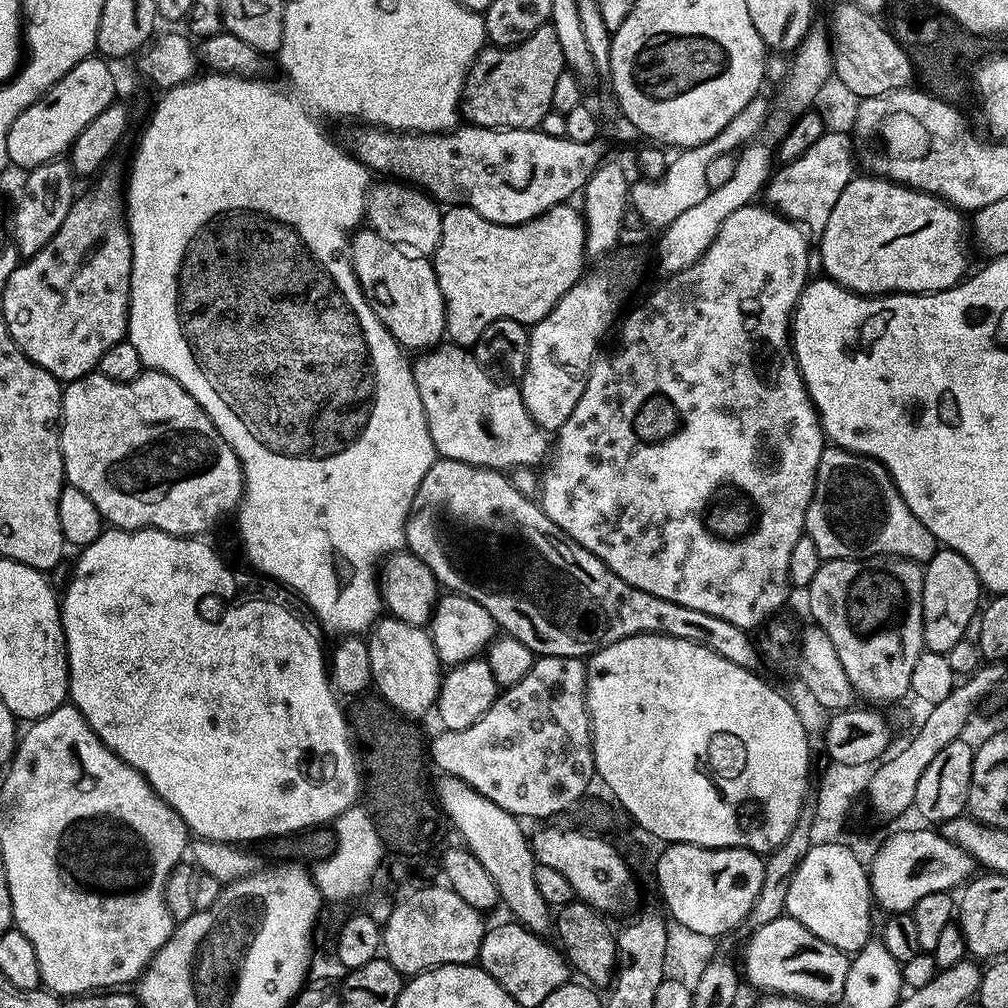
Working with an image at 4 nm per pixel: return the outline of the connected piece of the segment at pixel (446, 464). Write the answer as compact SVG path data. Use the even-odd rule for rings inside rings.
M440 458L430 466L426 478L422 478L422 482L418 486L412 509L408 512L408 522L404 526L406 548L418 558L422 558L422 562L426 562L426 566L430 566L437 581L443 587L445 584L448 587L445 589L449 593L459 594L478 602L478 606L482 606L492 615L493 620L496 621L497 629L503 630L507 635L517 639L518 642L522 642L523 646L528 647L537 657L575 656L587 658L593 652L610 646L622 638L640 636L644 632L649 632L655 636L673 636L689 640L698 646L706 646L710 650L714 650L714 654L722 654L722 658L734 662L734 666L742 666L749 670L759 669L758 666L762 664L762 660L758 655L757 645L754 642L752 644L748 638L749 633L745 629L734 626L734 622L726 622L726 618L714 618L714 614L702 614L702 610L690 610L690 606L678 606L678 602L670 602L666 598L654 598L654 594L646 594L646 590L638 590L634 586L622 582L622 578L618 578L618 574L614 574L614 570L610 570L598 557L590 554L590 550L578 546L578 542L574 542L561 528L554 526L554 522L550 522L550 518L544 513L539 503L535 499L520 494L512 485L512 480L504 476L507 475L500 470L475 468L474 465L466 462Z

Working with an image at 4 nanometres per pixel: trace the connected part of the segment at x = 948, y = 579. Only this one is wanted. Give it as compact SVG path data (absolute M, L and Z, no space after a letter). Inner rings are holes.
M941 547L923 565L924 585L922 586L922 634L924 647L929 652L947 654L963 639L970 618L981 607L982 585L974 566L952 548Z

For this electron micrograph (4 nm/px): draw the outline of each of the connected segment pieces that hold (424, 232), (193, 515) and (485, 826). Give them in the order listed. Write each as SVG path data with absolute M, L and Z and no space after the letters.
M384 178L381 181L381 184L373 183L368 189L367 227L409 254L431 257L442 234L441 205L427 192L407 182L395 178Z
M145 370L140 373L138 378L134 378L130 382L114 382L99 374L89 374L82 377L81 380L73 380L63 389L62 415L58 423L65 481L71 487L82 490L82 494L86 494L86 498L90 498L90 502L94 502L94 506L98 506L98 510L111 527L129 530L157 528L163 532L169 532L172 536L196 538L204 534L200 532L214 527L227 512L235 513L237 511L244 494L244 471L239 458L236 457L236 451L229 446L226 438L222 438L222 434L218 434L214 422L204 413L202 406L198 406L198 402L194 402L194 398L190 398L190 394L185 388L177 380L170 378L170 374Z
M445 775L440 779L434 784L434 796L440 811L447 823L460 831L463 847L472 852L482 866L486 866L502 904L516 915L513 916L515 923L523 924L537 934L546 933L547 928L549 931L553 927L554 916L546 898L542 898L542 894L538 894L538 886L534 886L536 856L532 853L529 837L526 832L524 836L520 829L521 821L455 776Z

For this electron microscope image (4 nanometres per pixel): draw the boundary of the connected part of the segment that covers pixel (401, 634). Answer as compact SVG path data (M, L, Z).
M385 615L372 625L366 636L370 650L372 684L380 687L385 704L409 717L424 716L436 707L442 679L442 665L431 635L423 627Z

